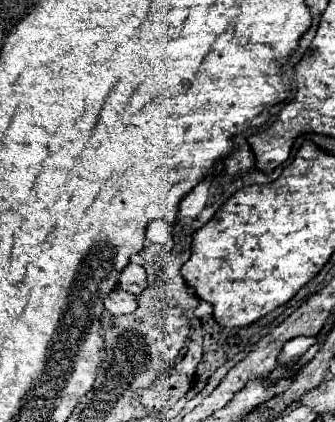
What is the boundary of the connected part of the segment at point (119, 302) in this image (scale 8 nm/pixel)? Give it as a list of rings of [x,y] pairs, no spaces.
[[[116,288],[114,292],[110,292],[110,296],[104,298],[104,308],[114,314],[114,316],[122,316],[122,314],[130,314],[136,310],[136,296],[132,296],[126,290]]]

